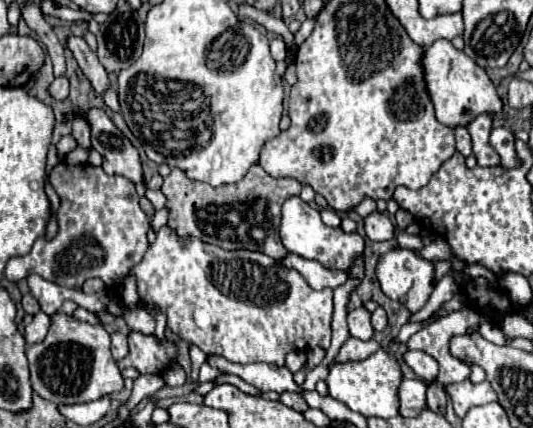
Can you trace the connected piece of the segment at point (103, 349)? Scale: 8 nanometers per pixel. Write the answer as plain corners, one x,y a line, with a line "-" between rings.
55,312
51,316
47,338
29,346
25,356
31,370
33,390
57,406
83,404
123,390
121,370
111,356
111,334
103,324
89,324
63,312

